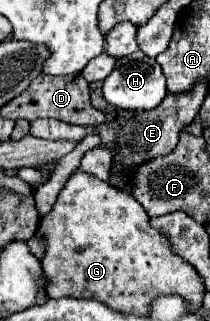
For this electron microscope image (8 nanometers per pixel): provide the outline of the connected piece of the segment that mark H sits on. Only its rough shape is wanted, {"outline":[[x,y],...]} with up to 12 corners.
{"outline":[[142,51],[118,61],[104,99],[148,111],[166,97],[156,59]]}

